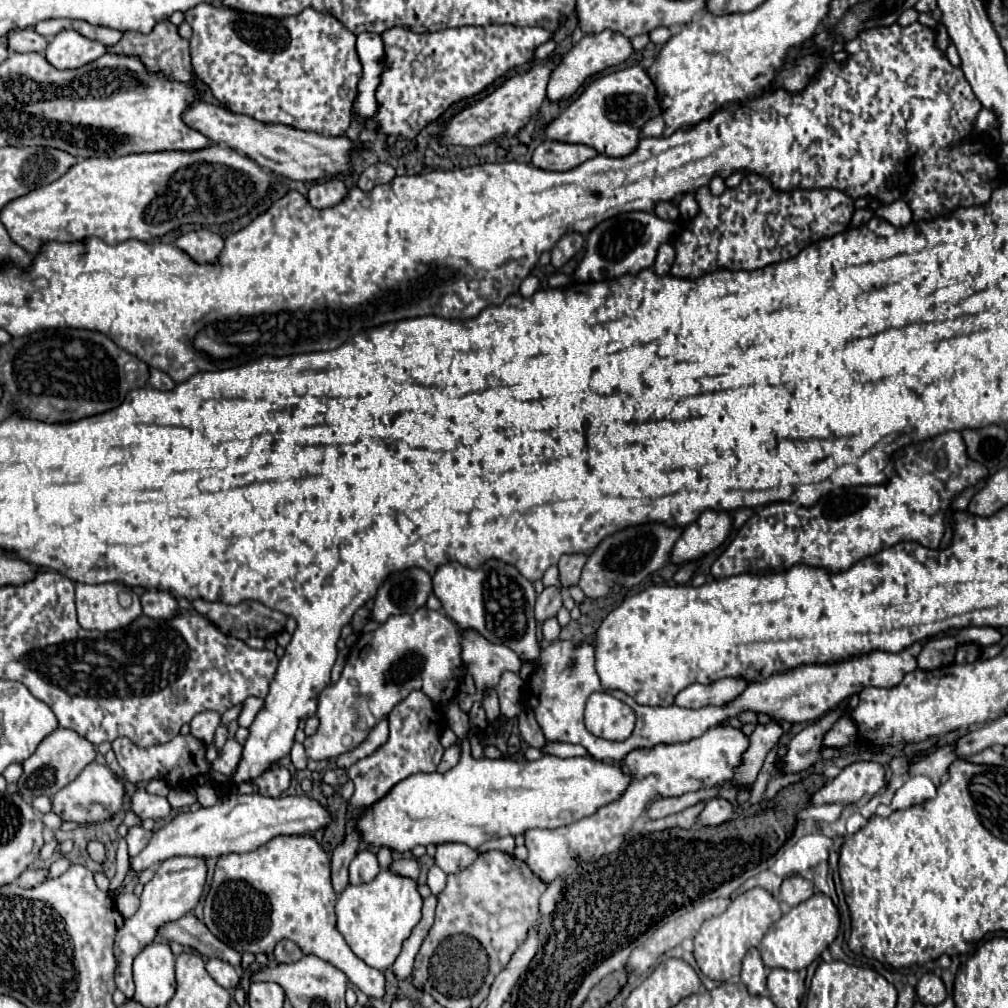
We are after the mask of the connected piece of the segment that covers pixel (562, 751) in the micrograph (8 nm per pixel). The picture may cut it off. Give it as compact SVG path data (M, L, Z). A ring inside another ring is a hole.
M547 742L541 752L569 758L569 756L587 756L587 750L581 744L567 744L567 742Z

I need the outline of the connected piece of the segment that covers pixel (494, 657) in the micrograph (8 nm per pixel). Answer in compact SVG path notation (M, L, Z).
M461 630L461 658L477 686L475 693L461 691L457 696L459 707L467 713L474 702L485 698L487 690L497 686L505 670L517 674L521 668L521 660L513 650L501 644L491 644L477 630Z

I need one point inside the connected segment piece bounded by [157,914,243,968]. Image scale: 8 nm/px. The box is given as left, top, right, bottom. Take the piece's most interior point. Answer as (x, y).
(189, 931)

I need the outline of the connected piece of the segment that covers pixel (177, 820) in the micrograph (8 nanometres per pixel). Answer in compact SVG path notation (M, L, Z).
M229 794L217 800L211 808L199 808L197 812L181 812L169 824L155 830L149 844L133 858L129 866L135 872L143 872L153 864L173 856L201 856L213 858L231 852L251 852L281 834L313 834L331 822L331 814L317 800L301 796L267 798L261 794L239 796Z

